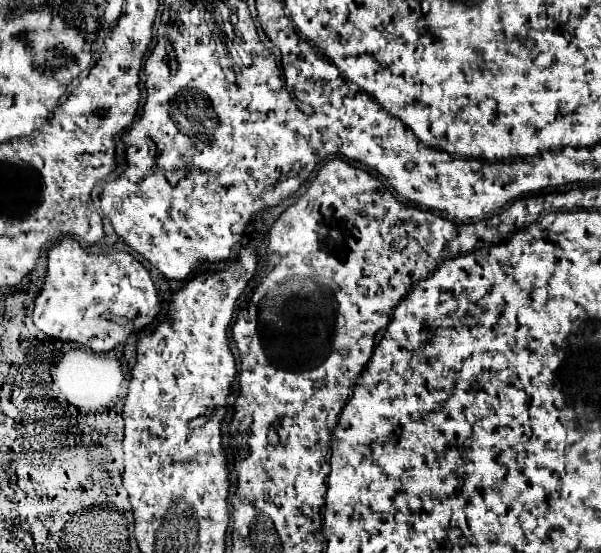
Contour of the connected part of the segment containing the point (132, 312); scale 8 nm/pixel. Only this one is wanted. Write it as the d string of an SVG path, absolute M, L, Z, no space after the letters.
M72 237L58 241L48 253L44 287L34 301L34 325L48 337L78 341L94 352L106 352L150 325L160 303L150 273L130 253L86 253Z

